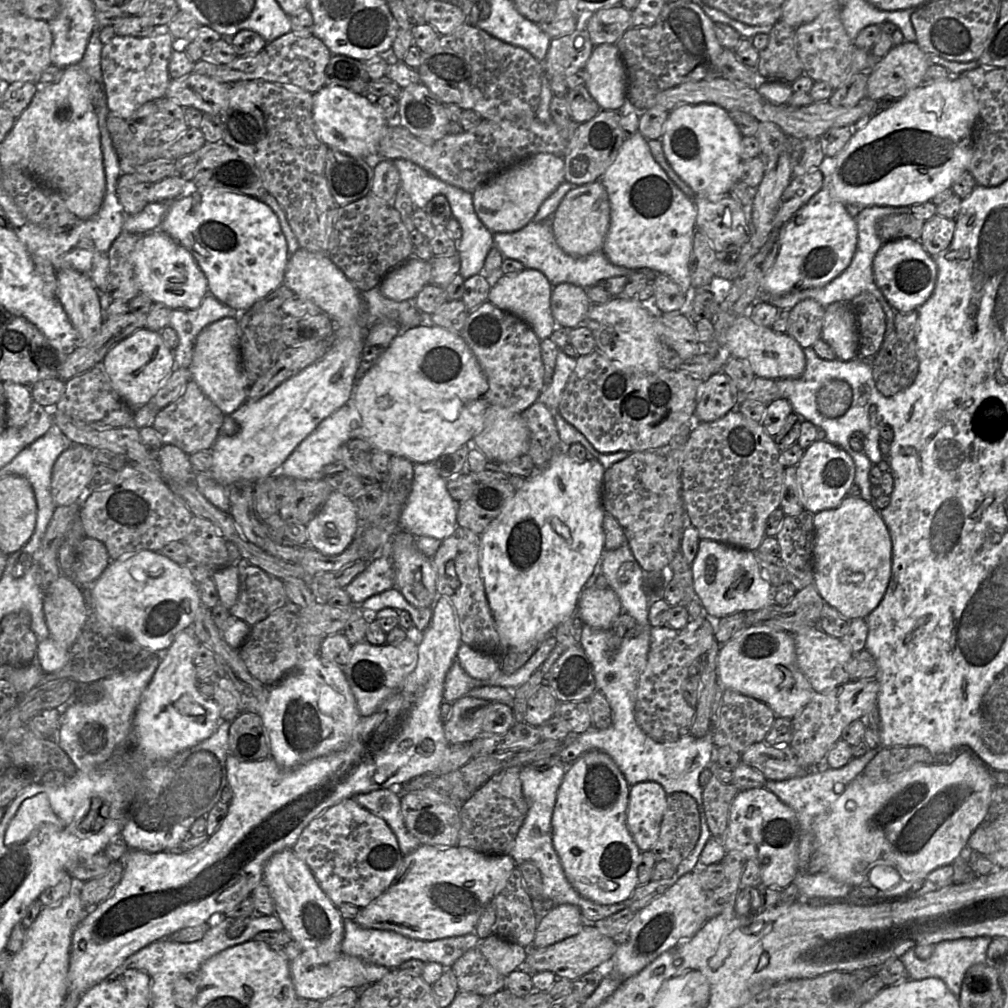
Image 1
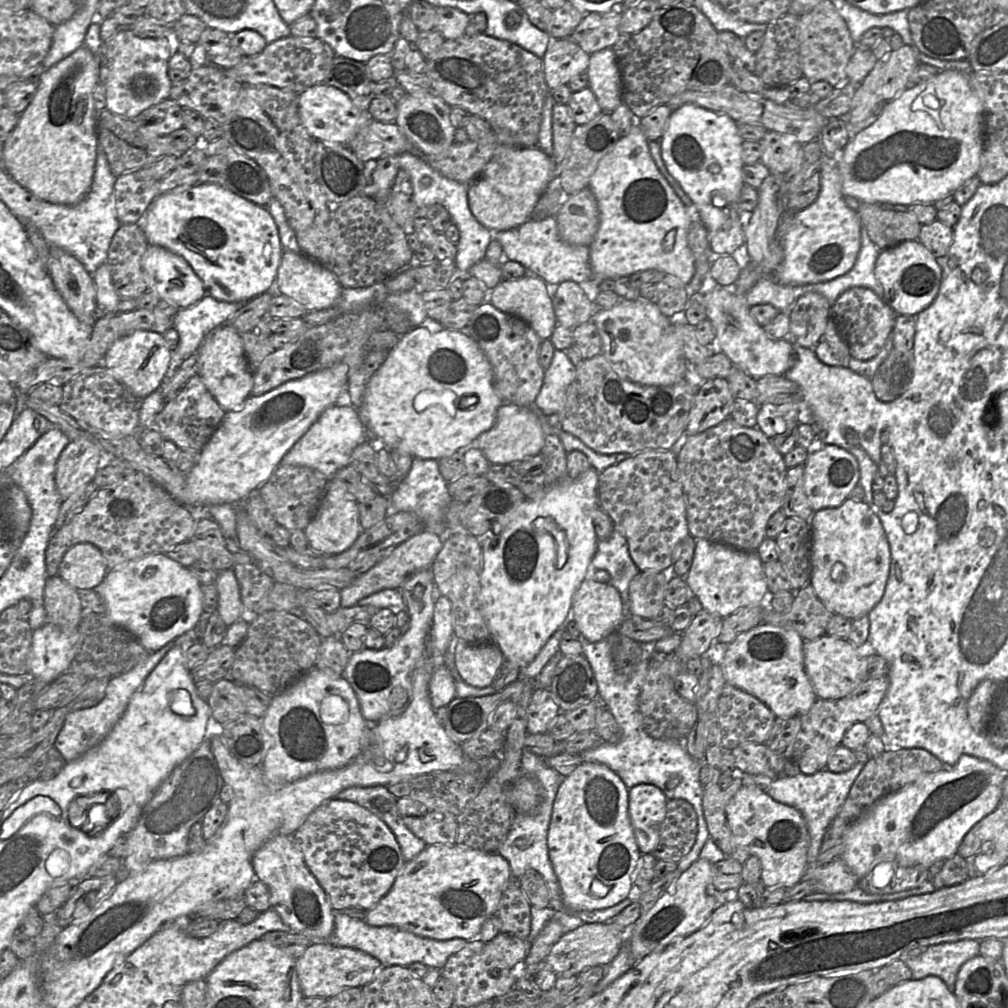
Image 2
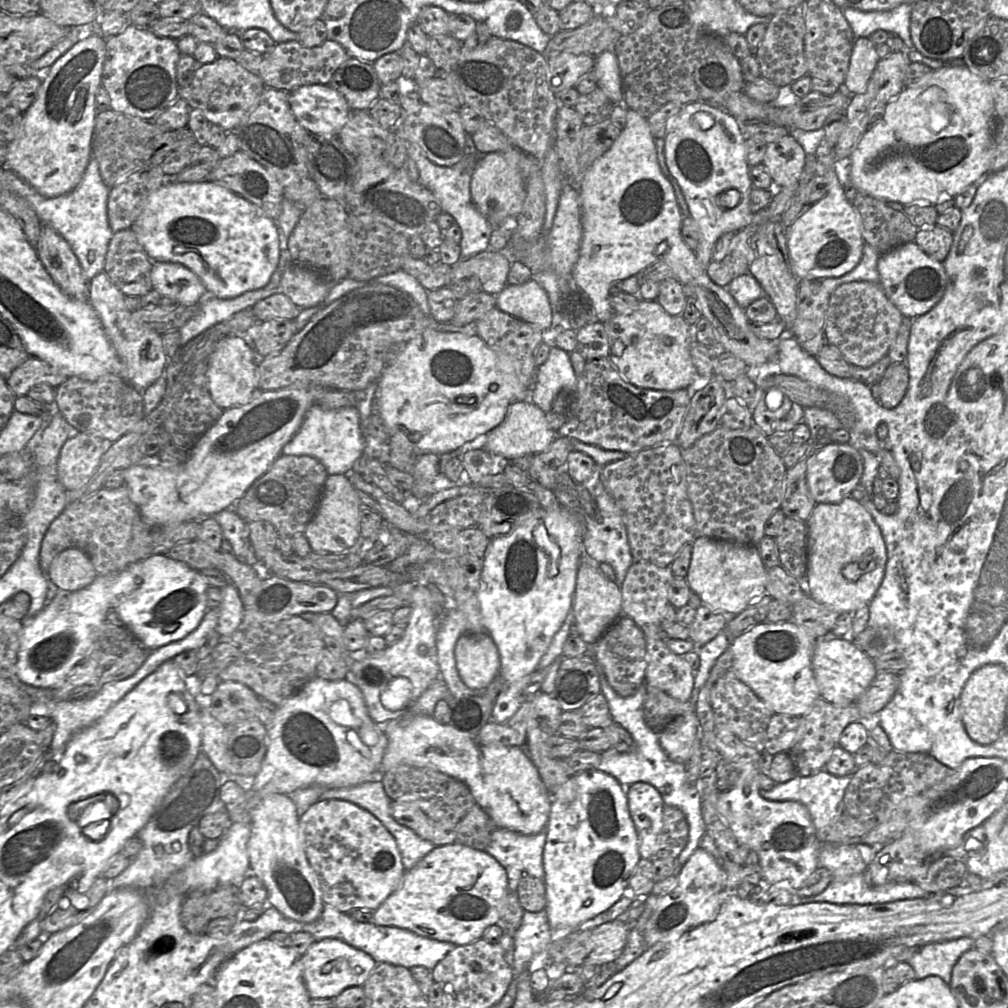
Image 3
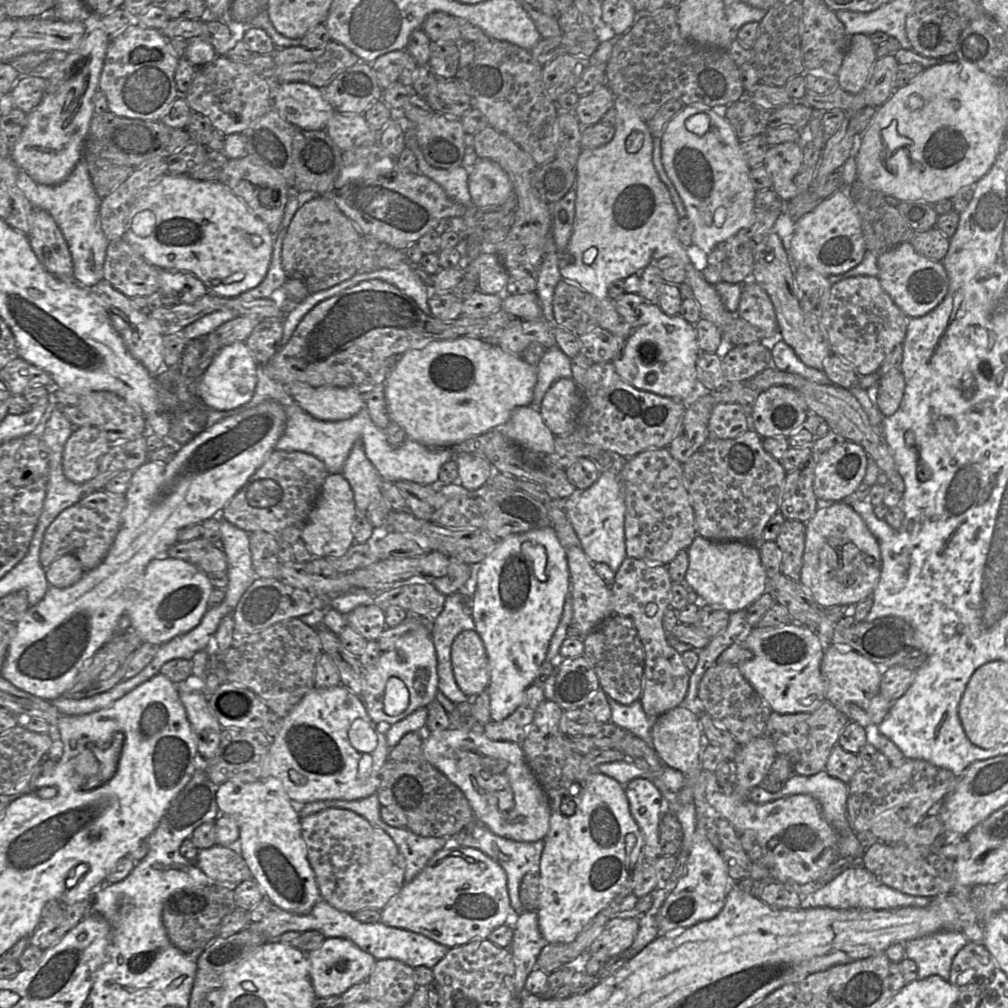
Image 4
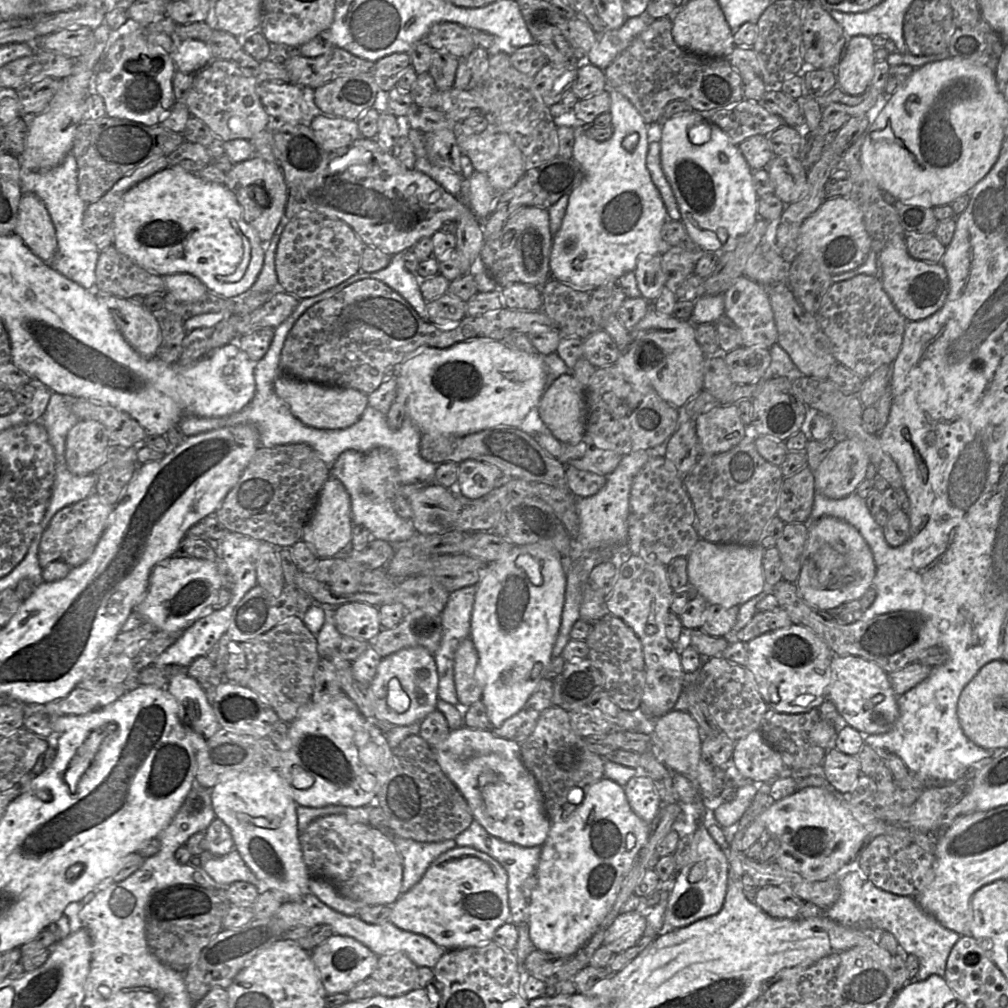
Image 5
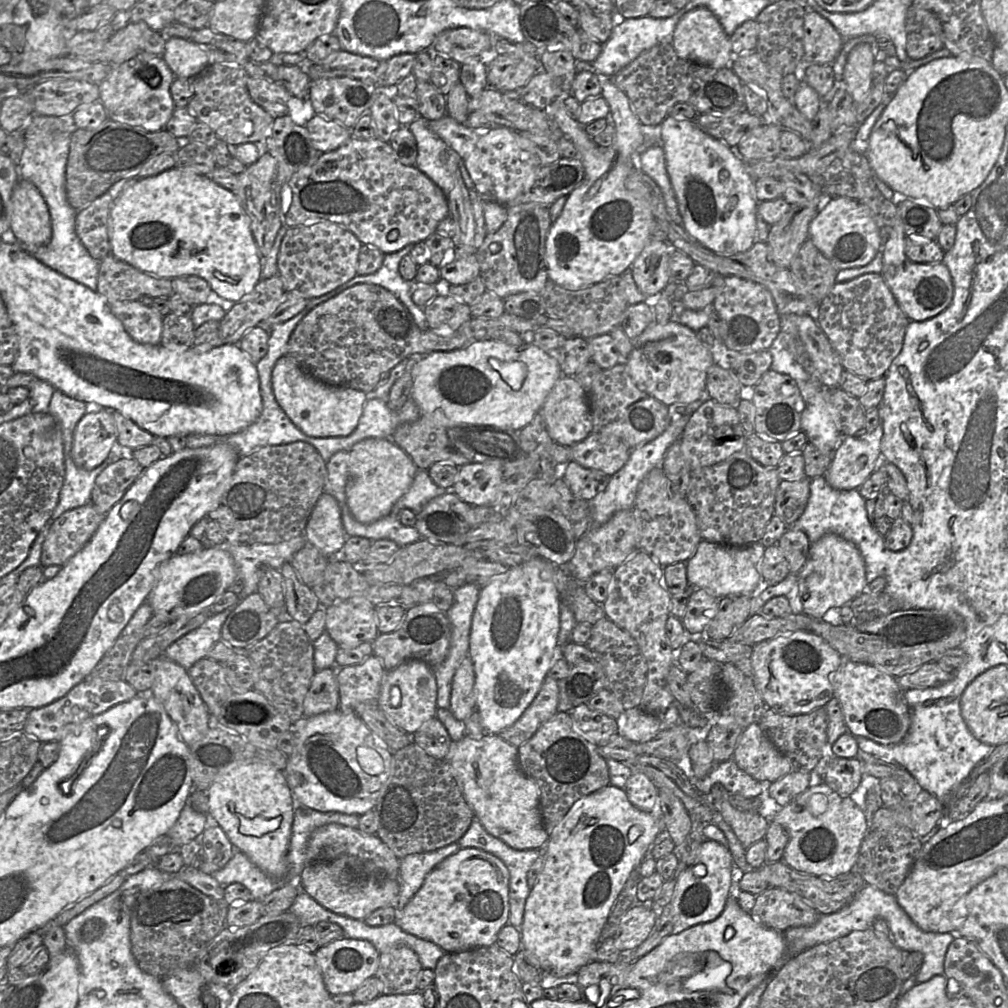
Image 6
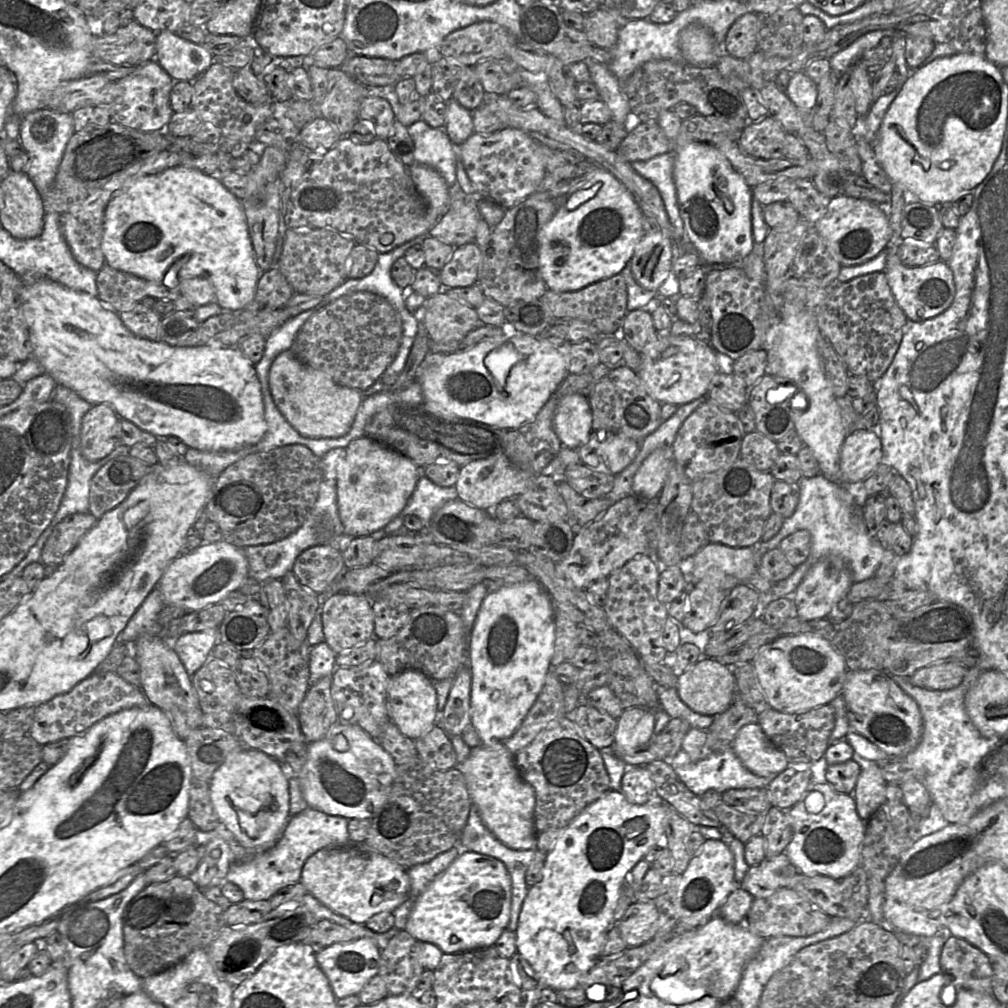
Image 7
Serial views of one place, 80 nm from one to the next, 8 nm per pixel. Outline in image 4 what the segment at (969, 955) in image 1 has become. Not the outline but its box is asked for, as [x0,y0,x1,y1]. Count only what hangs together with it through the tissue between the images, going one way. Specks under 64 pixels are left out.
[904,930,969,982]

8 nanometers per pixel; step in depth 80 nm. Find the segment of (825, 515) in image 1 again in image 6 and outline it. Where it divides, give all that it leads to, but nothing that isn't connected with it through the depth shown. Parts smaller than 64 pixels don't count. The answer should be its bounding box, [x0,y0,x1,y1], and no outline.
[798,534,867,618]

